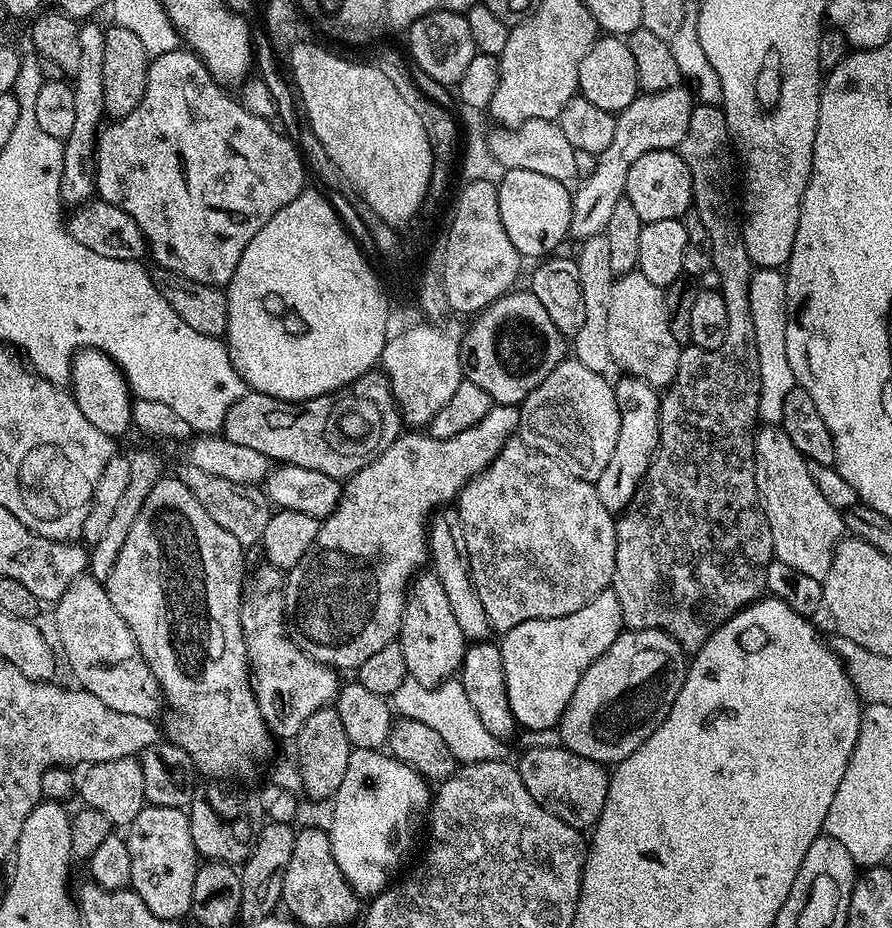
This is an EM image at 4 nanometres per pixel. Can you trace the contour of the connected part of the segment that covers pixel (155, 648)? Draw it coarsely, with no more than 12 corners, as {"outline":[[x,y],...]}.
{"outline":[[168,474],[106,581],[204,778],[270,755],[245,545]]}

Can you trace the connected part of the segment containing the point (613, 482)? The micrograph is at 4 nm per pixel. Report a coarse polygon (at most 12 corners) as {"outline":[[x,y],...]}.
{"outline":[[627,374],[614,384],[618,442],[594,482],[623,512],[654,458],[661,393]]}

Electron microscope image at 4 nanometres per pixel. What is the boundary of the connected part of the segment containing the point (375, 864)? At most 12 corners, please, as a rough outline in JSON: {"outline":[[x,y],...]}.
{"outline":[[352,748],[326,831],[361,898],[384,891],[434,799],[418,770]]}

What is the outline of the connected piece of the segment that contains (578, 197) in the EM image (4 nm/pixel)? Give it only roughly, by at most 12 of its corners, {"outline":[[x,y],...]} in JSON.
{"outline":[[693,93],[637,95],[572,197],[570,233],[603,233],[626,174],[650,150],[679,149]]}

